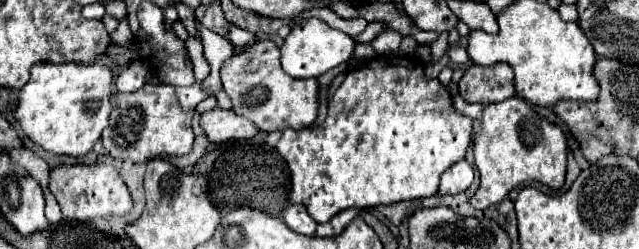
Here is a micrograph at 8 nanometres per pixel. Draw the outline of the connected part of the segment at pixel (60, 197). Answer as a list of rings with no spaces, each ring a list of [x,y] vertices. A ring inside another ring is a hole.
[[[60,164],[50,172],[50,192],[56,196],[64,220],[70,222],[88,222],[94,218],[128,214],[134,206],[128,186],[120,178],[118,170],[110,164]]]

